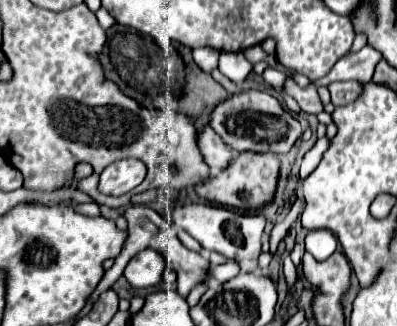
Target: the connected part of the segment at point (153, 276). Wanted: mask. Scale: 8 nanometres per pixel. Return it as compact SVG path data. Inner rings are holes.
M144 249L132 257L124 269L124 277L132 287L154 287L162 281L168 263L156 249Z

